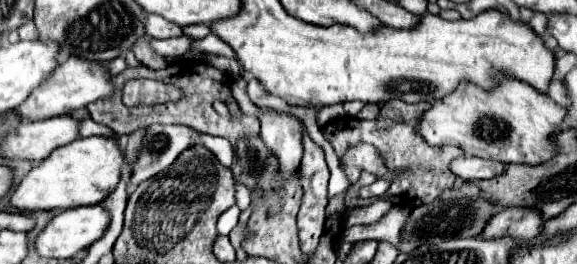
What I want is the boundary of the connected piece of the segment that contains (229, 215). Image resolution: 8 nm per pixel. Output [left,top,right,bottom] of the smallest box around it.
[217,206,240,236]

